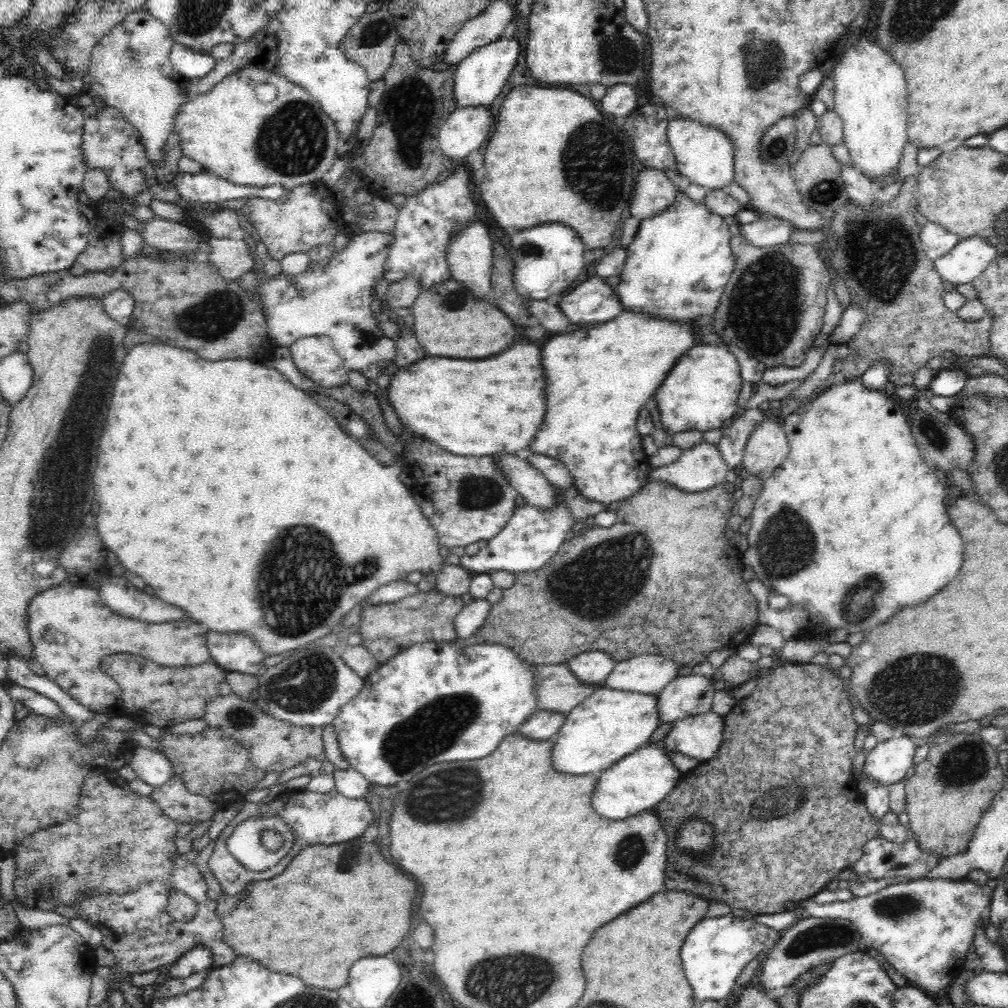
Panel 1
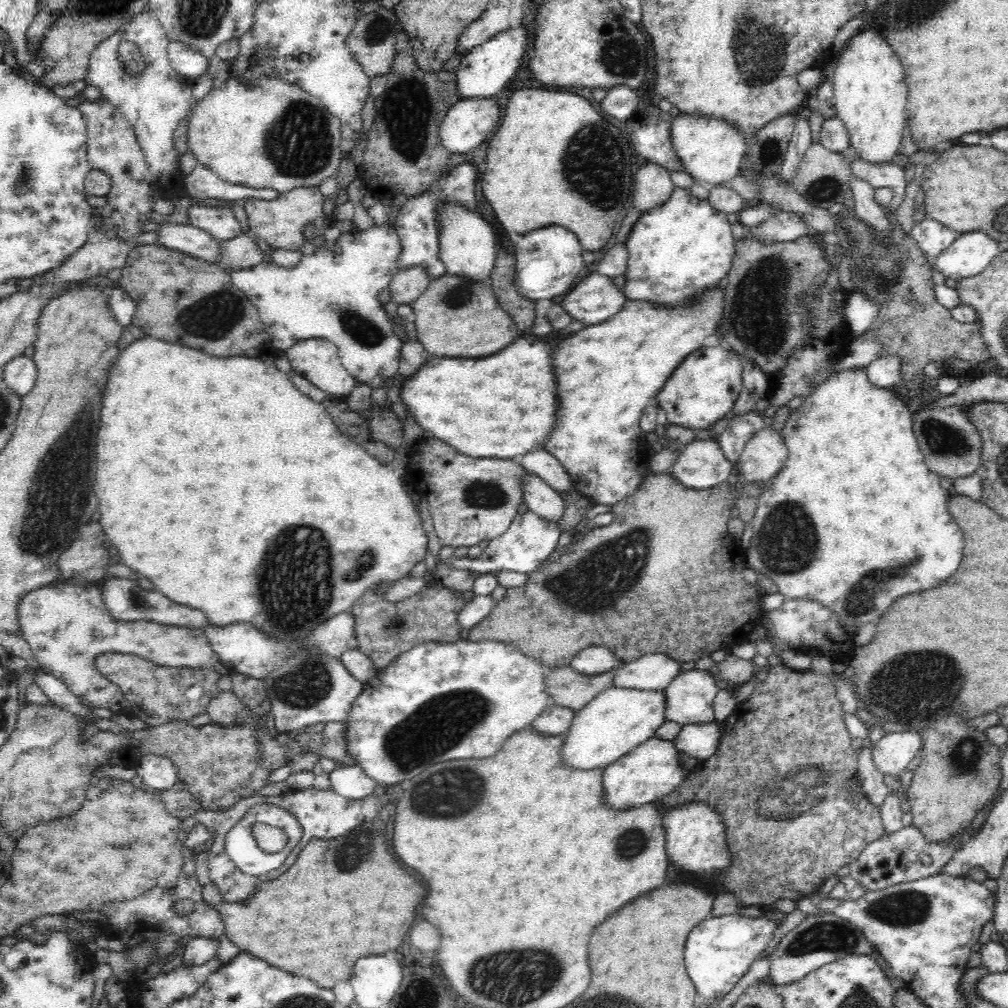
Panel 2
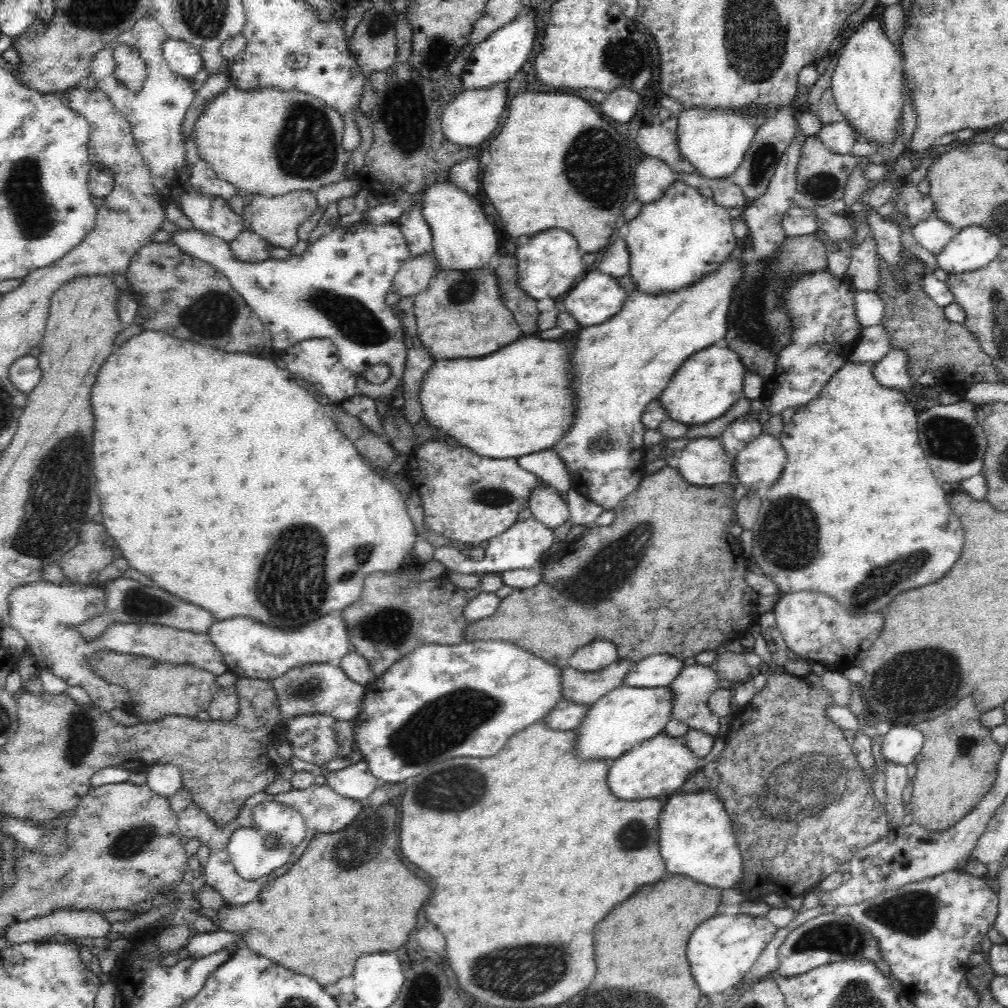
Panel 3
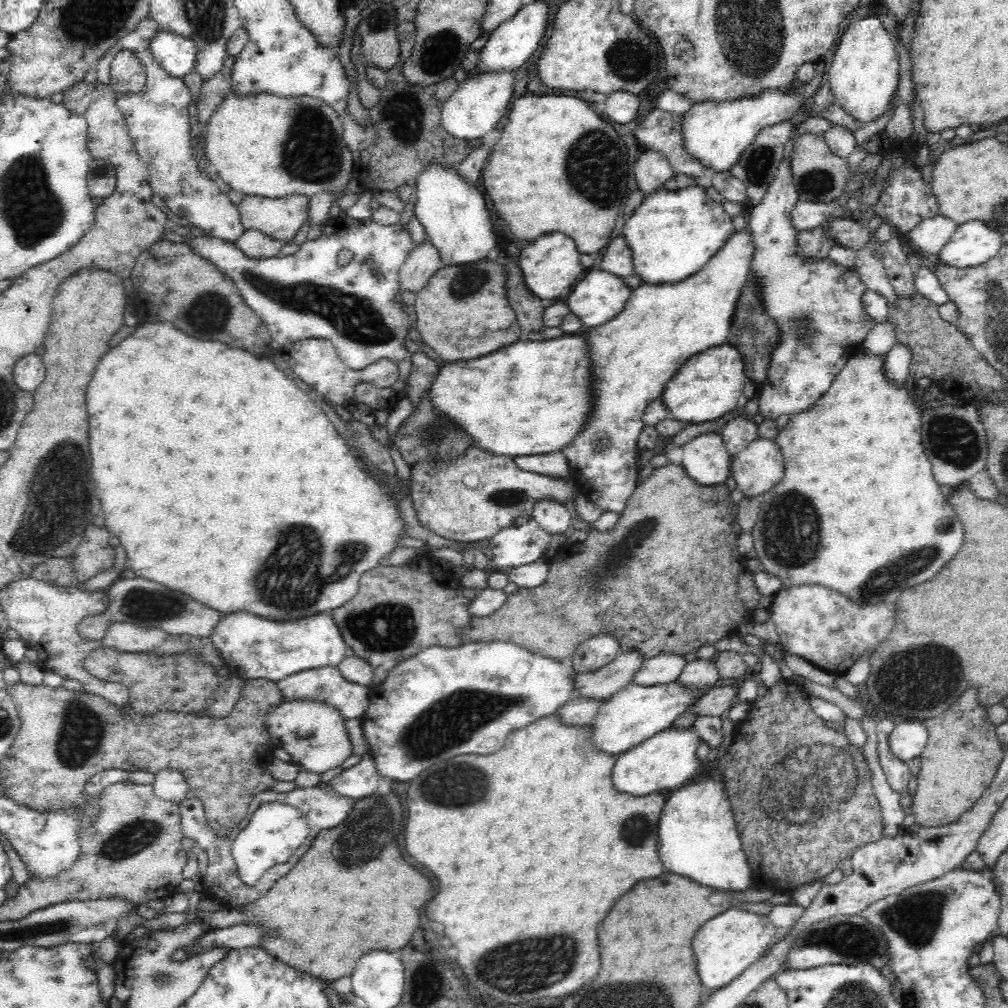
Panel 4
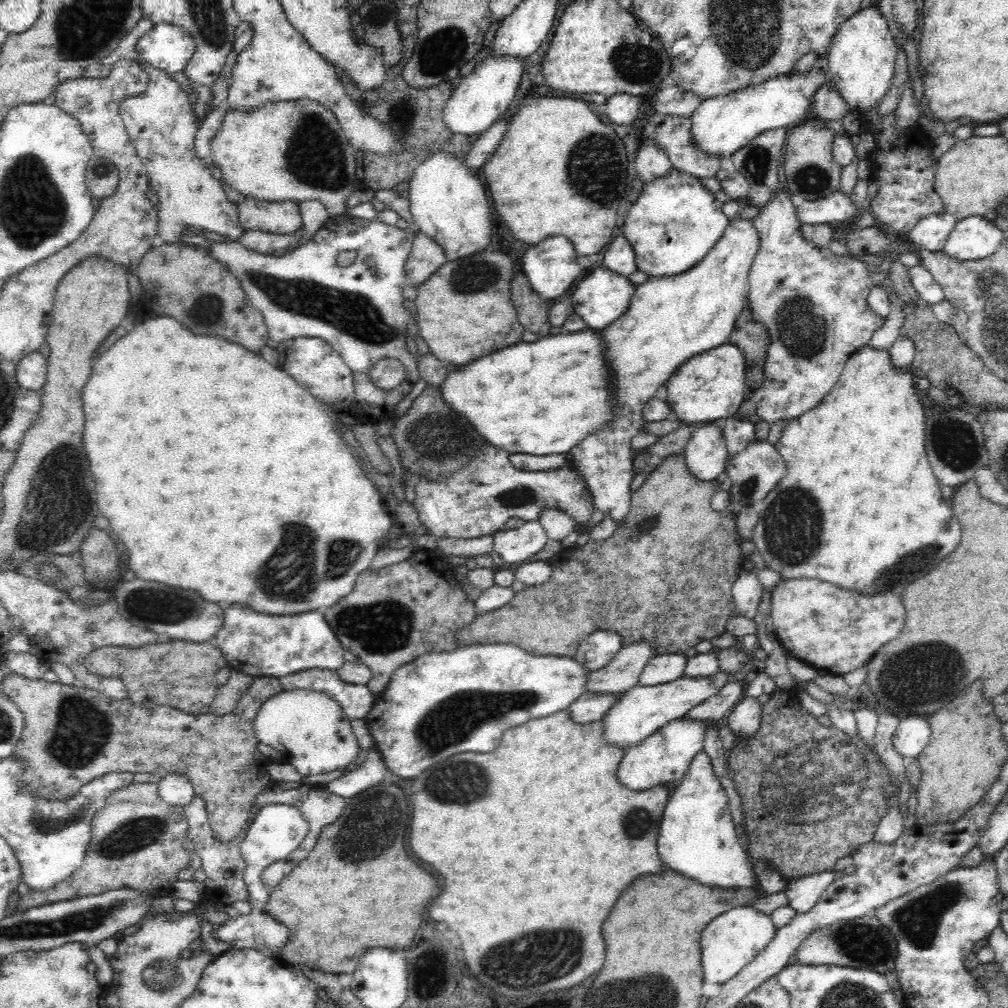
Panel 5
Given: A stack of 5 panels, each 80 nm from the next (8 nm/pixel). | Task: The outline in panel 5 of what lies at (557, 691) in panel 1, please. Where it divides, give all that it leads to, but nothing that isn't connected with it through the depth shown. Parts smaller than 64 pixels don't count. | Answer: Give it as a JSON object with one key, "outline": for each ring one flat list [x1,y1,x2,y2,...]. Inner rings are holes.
{"outline":[[646,640,622,646,604,668,590,672,587,676,587,691,595,694,619,694,634,688,639,684,644,667,654,656,656,654,651,643]]}

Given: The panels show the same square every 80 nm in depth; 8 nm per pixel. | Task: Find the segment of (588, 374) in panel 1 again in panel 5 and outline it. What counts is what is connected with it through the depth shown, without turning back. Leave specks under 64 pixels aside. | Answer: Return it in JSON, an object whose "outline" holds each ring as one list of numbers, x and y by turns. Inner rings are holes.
{"outline":[[736,216,729,220,729,227,725,229,721,239,700,263,694,264,694,267,681,275,654,277,638,285,627,311,609,327,598,332,604,338,606,360,610,366,608,370,611,371,611,420,602,429,579,441,566,455,571,466,585,479,587,491,591,493,595,508,608,515,615,523,620,524,631,507,630,482,635,475,632,471,633,448,630,442,644,426,642,410,645,404,672,376,672,372,688,358,729,342,739,313,746,304,749,290,747,281,758,250,759,235,754,229,754,220]]}

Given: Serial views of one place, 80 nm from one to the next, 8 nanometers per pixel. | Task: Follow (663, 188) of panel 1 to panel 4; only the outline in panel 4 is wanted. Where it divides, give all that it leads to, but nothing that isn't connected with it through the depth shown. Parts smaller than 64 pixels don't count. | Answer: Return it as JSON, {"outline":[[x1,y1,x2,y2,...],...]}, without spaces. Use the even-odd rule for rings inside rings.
{"outline":[[644,149,636,160,636,180,644,194,656,190,674,174,669,160,661,152]]}

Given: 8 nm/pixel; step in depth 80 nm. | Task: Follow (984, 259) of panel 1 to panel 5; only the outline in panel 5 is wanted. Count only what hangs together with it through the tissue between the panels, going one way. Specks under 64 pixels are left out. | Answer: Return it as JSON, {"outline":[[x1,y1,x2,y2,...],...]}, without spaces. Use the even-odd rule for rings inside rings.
{"outline":[[979,215,960,220,946,240,943,252,956,260,980,260,996,252,1005,233]]}

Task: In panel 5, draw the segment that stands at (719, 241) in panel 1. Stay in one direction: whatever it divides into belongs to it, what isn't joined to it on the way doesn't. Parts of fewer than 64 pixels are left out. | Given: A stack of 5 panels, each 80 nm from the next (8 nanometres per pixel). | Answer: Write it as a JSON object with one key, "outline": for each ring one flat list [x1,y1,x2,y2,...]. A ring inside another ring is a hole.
{"outline":[[673,166,660,178,648,184,644,182,644,190,638,200,632,204,630,210,623,213,624,236,636,253,638,270,648,274,650,278,677,276,689,271,694,264,700,263,729,227,729,220,722,211,722,205,723,203,715,199,714,192,701,183,700,178,676,170]]}

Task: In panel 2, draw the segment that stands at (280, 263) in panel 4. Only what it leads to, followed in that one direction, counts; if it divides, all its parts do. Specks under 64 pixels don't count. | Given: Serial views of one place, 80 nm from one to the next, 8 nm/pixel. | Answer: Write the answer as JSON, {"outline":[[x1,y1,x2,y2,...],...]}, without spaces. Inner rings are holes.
{"outline":[[162,224,158,230,158,243,180,253,220,265,222,242,214,239,208,232,194,226],[375,225,370,229,358,229,356,226,353,226,352,228,341,230,341,234,335,242,323,242,320,245,324,246,318,247,313,254,307,256,303,255,300,261,290,268,276,265,273,261,262,261,256,266,250,266,250,268,226,268,226,272,230,275,231,284,236,286,240,291,246,293,246,297,250,299,250,303,257,308,258,316,260,316,260,320,263,322,265,330,269,332,272,339,272,345,276,351,285,352,301,340,308,340,309,338,320,337,329,340,329,342,332,342,337,347,337,354,341,360,341,365,355,378,357,384,368,385,372,390,374,388,382,388,399,374,399,362,400,358,402,358,402,346,404,343,402,343,402,340,395,333,393,326,396,324,386,312,384,304,378,299,378,294,380,294,380,291,389,288,393,277,400,270,397,258,402,254,402,241,400,241,398,232,396,232,393,226],[330,245,340,248,340,252,334,254,334,252,330,250]]}

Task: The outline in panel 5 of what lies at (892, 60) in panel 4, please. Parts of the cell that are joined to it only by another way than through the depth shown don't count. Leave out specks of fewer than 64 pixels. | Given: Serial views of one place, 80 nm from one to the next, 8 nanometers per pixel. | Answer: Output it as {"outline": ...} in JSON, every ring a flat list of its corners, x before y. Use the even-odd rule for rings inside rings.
{"outline":[[870,6,861,8,840,24,833,34,829,50,825,53,828,63,827,78,834,80,838,95,847,100,853,113,872,110,889,90,890,78,894,72,897,55,894,36,888,29,888,21,883,17,880,8]]}

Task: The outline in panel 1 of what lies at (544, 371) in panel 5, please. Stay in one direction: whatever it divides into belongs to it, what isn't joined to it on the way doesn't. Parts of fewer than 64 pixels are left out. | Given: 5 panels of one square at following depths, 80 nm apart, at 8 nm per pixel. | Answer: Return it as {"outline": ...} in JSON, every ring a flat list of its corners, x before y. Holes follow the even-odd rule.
{"outline":[[516,342,510,348,506,348,506,352,492,356,492,358,484,359,456,359,456,358,438,358,438,356,427,356,422,360,415,361,407,369,402,369,394,374,394,380,388,387,388,400,392,402,392,408,396,410,395,414,401,420,401,423,414,430,418,436,424,436,429,441,442,447,444,451,458,456,498,456,498,455,522,455,520,450,530,446,530,440,534,440,536,432,538,432,538,424,542,424,542,416,546,416,546,396,542,392,544,388,544,380,542,380,542,358,540,358,540,348,534,342]]}

